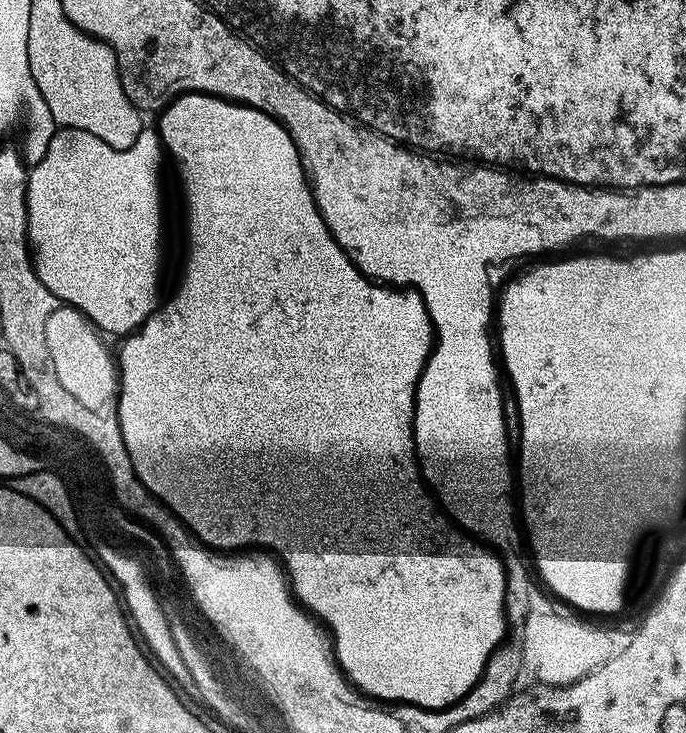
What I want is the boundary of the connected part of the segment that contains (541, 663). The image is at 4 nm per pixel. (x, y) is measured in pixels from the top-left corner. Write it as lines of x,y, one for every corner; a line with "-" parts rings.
538,601
524,617
523,630
518,634
518,651
522,657
518,682
542,683
568,687
596,669
604,668
627,641
627,633
620,630
594,628
580,620
566,618
549,610

